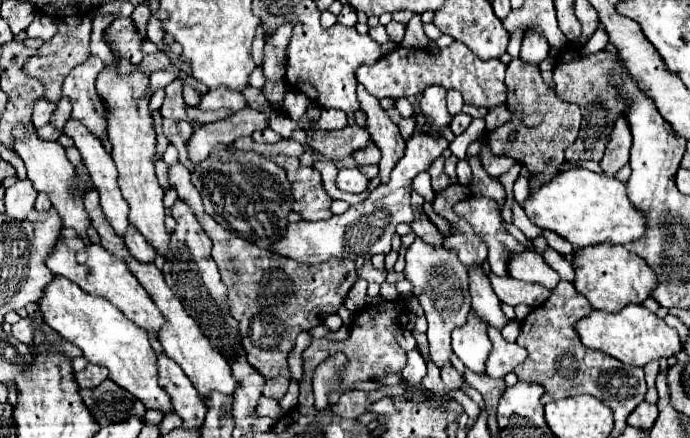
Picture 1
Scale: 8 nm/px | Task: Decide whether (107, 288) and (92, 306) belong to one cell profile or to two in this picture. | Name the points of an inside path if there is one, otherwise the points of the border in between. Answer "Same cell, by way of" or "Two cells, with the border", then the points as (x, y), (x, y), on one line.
Two cells, with the border (56, 276), (66, 277), (69, 281), (79, 285), (83, 291), (110, 301), (115, 307), (123, 311), (136, 326), (148, 332)

